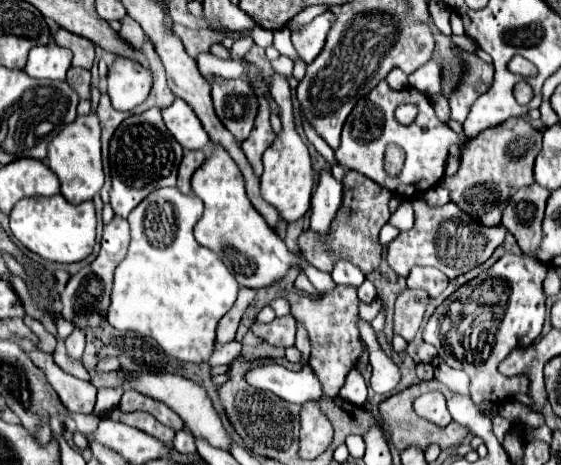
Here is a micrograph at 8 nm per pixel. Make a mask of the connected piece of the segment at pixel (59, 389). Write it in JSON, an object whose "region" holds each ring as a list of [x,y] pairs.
{"region":[[[22,339],[22,349],[24,353],[32,359],[32,363],[36,367],[40,367],[48,379],[48,383],[52,385],[52,389],[58,393],[62,405],[68,409],[68,411],[74,413],[92,413],[94,409],[94,403],[96,403],[96,387],[88,381],[82,381],[82,379],[76,379],[74,375],[62,371],[52,355],[46,355],[42,353],[34,343],[30,343],[28,339],[24,341]]]}

